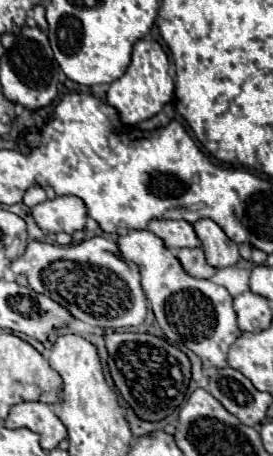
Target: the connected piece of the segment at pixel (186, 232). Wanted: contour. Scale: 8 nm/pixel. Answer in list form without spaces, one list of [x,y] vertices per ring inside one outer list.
[[[151,221],[147,229],[161,237],[169,249],[201,247],[193,225],[187,221]]]

